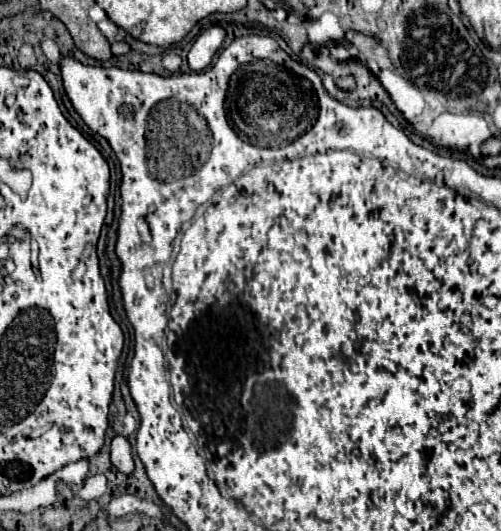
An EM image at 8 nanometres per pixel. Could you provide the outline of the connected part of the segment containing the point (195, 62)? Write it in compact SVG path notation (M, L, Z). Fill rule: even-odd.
M213 25L213 27L205 29L205 31L197 37L197 41L193 43L193 47L191 47L189 55L187 55L191 69L195 69L195 71L205 69L205 67L211 63L213 55L219 51L223 39L225 39L225 29L223 29L223 27Z

